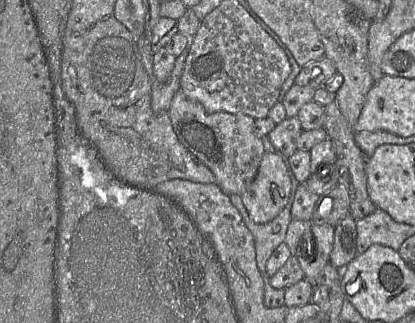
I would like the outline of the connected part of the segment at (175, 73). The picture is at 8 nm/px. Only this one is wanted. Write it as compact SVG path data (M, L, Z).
M190 46L176 57L172 73L165 82L156 79L155 75L151 77L151 108L154 112L168 112L174 94L180 89L180 78L189 50Z

